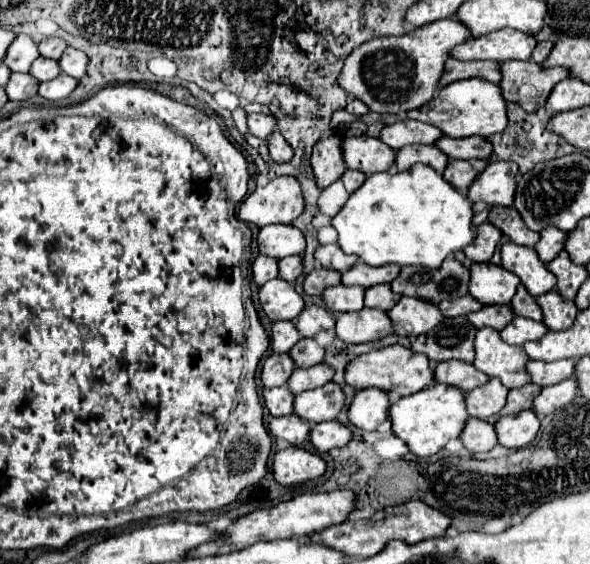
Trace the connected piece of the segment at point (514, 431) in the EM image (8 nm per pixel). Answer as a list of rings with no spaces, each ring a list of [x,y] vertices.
[[[533,409],[521,411],[519,415],[501,417],[495,423],[499,443],[509,449],[521,449],[521,447],[529,445],[537,437],[539,427],[541,427],[541,423]]]

